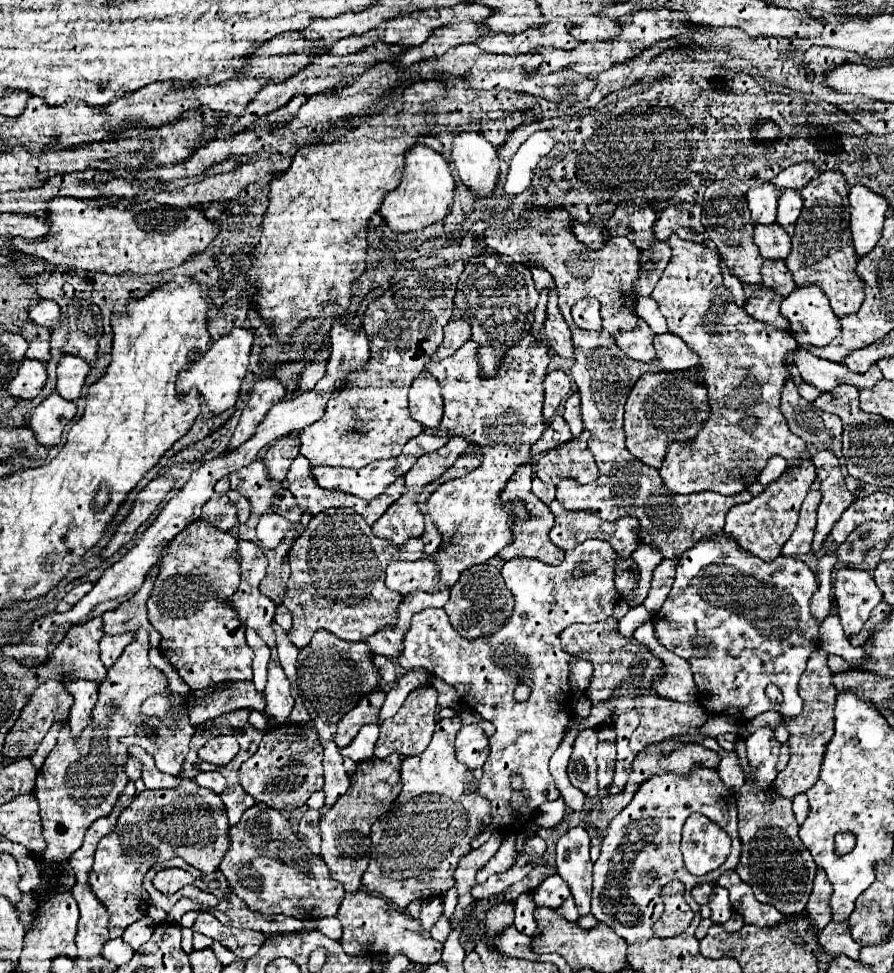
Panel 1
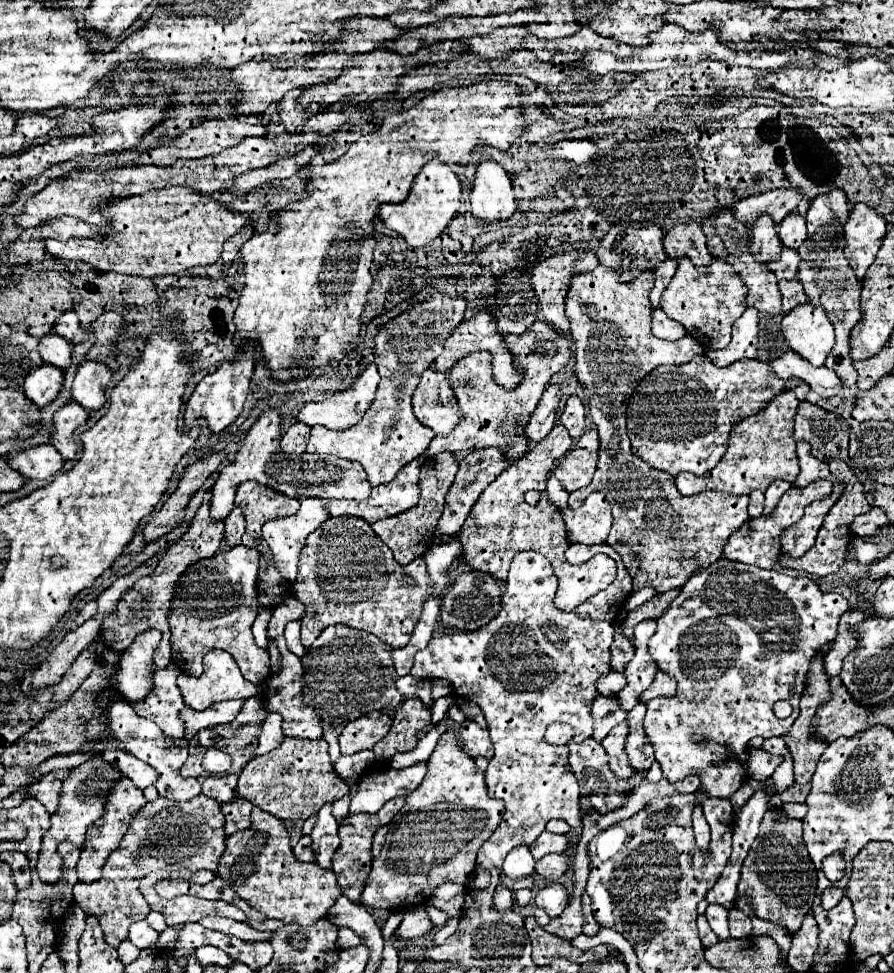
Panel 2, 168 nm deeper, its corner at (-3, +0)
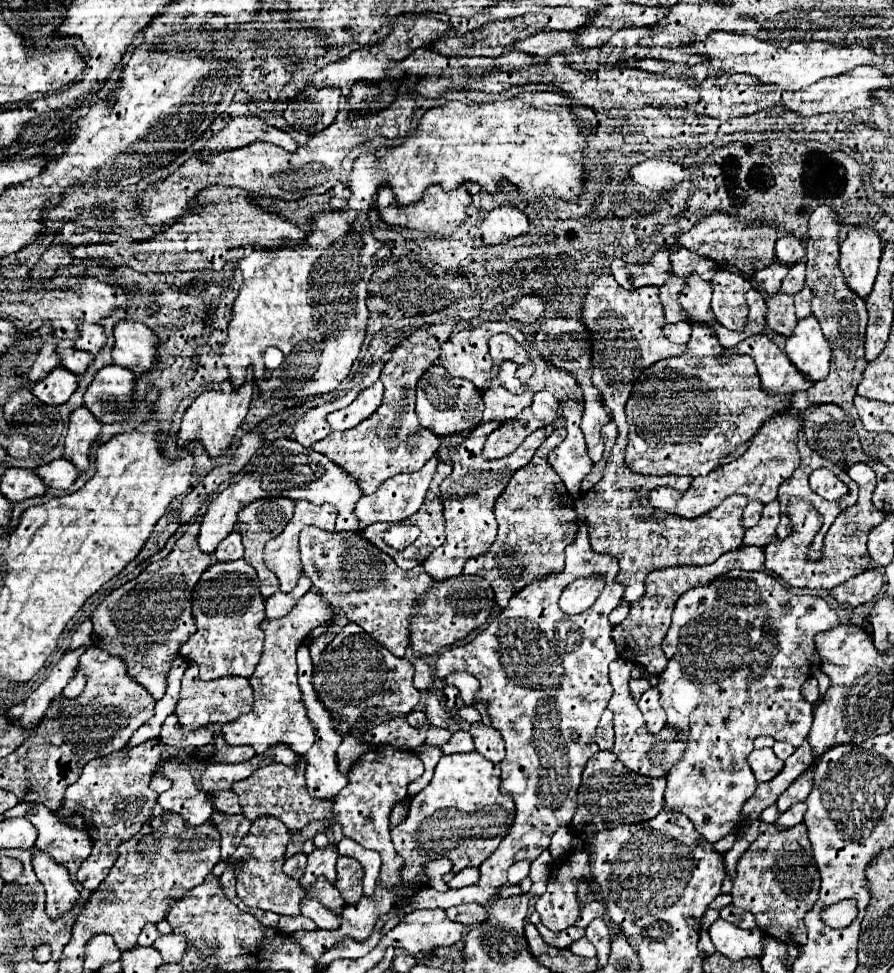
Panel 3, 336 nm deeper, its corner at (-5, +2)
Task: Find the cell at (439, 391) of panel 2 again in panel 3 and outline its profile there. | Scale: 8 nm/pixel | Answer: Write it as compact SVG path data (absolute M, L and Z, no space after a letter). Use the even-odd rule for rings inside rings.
M431 366L417 384L417 418L423 428L429 428L437 436L451 436L467 432L479 426L483 414L481 392L463 378L453 378L443 366Z

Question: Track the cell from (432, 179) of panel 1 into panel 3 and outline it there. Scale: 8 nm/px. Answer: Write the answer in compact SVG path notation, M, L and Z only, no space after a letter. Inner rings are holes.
M435 184L430 186L423 194L423 198L419 202L413 202L409 206L397 206L395 200L389 200L389 188L381 188L377 204L381 210L381 218L391 224L391 226L401 226L401 228L409 228L421 234L443 234L449 236L453 234L461 224L463 224L463 212L467 210L471 202L471 194L465 188L457 188L453 192L445 192L441 186ZM439 192L439 194L437 194Z

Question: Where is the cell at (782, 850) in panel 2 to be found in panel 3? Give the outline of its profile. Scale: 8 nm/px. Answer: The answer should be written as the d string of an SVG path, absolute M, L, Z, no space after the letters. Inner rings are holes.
M761 822L759 830L759 838L737 862L737 878L733 880L731 888L733 906L755 914L757 928L761 928L765 934L781 942L801 946L807 942L803 918L805 912L815 904L819 892L819 872L813 864L807 828L805 824L797 824L781 830L777 824Z

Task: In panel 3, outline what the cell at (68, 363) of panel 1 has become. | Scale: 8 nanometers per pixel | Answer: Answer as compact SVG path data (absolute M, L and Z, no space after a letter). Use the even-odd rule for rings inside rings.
M115 364L103 366L87 386L85 406L99 422L123 420L123 414L119 412L129 408L133 380L135 374L127 368L119 368Z

